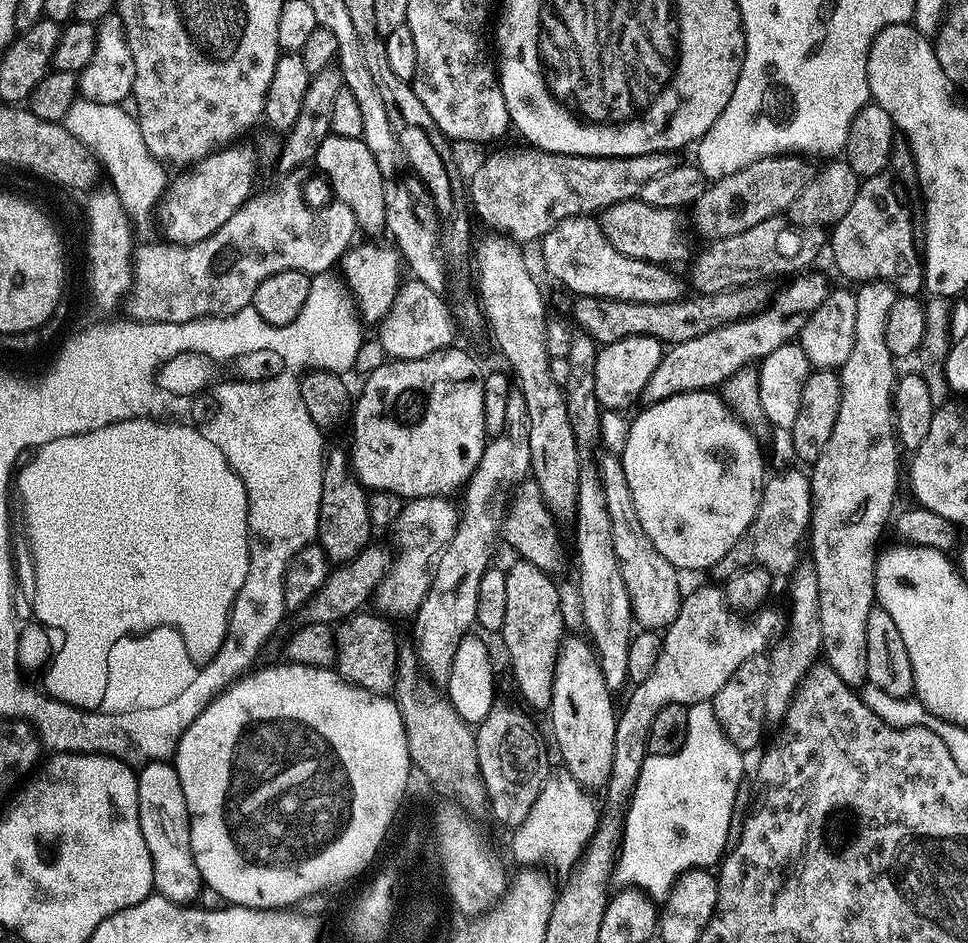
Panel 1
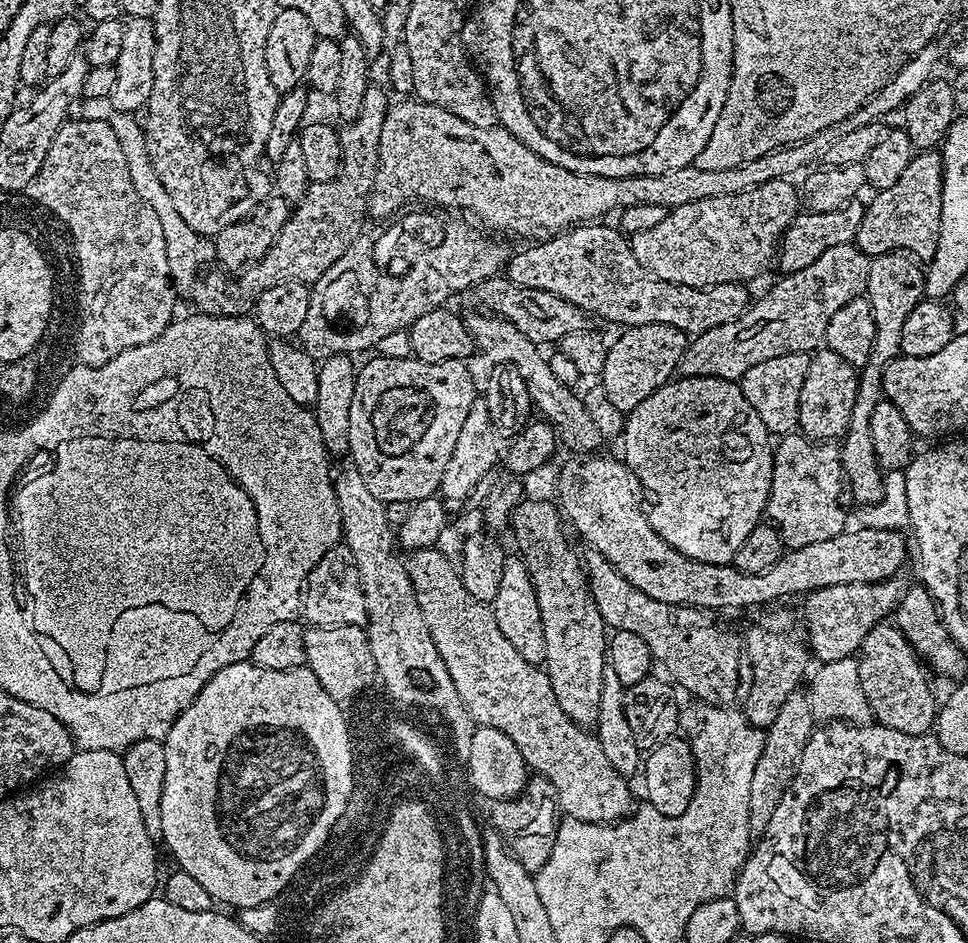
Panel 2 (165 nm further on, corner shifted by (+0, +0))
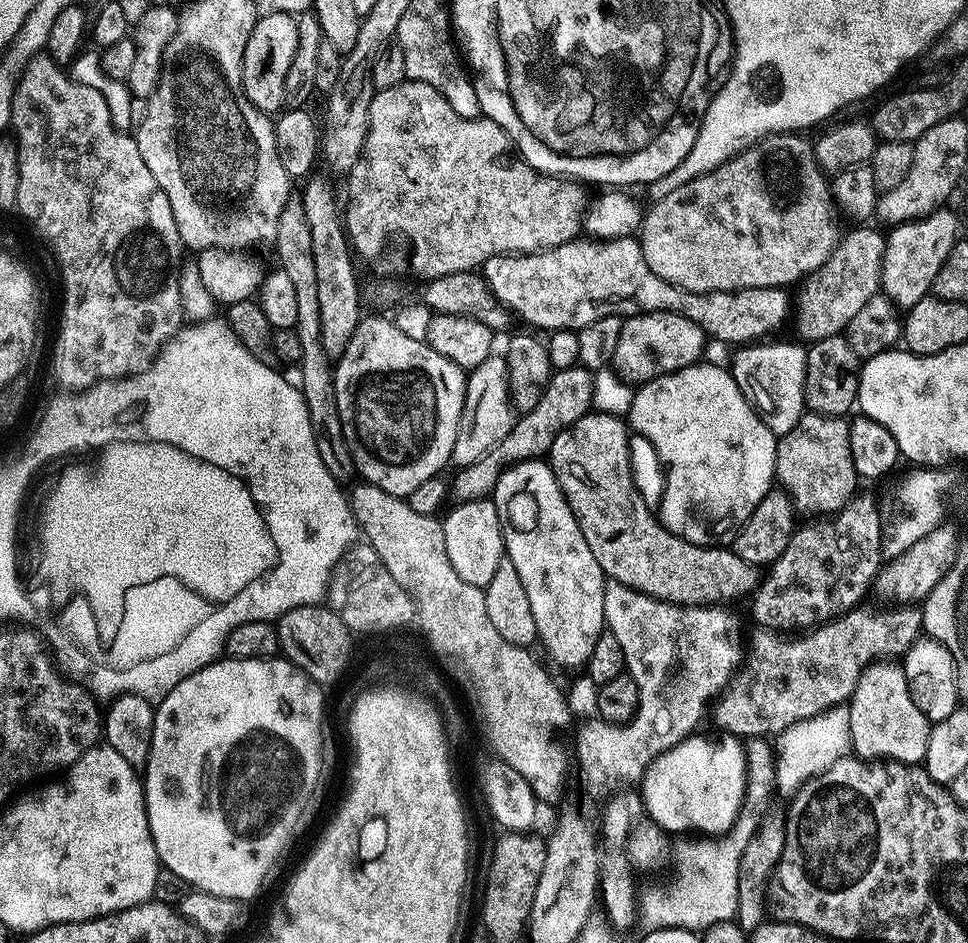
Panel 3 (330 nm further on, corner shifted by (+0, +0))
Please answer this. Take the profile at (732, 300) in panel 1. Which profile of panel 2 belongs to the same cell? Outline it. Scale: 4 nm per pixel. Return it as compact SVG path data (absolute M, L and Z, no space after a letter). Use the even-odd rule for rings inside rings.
M507 278L500 279L483 285L485 304L483 307L510 321L514 326L518 326L518 330L522 330L526 338L530 338L534 343L541 346L555 345L566 334L589 331L589 313L574 306L574 302L566 302L566 298L558 298L558 294L550 294L546 290L521 288Z

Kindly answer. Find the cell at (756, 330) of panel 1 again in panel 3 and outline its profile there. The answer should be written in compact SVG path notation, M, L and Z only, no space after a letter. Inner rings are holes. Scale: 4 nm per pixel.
M856 228L845 236L843 233L828 255L828 261L807 277L806 284L810 289L801 290L800 301L796 300L794 304L794 316L797 316L800 332L808 342L841 335L850 318L854 318L854 314L881 291L880 263L884 260L884 242L885 237L872 228Z

